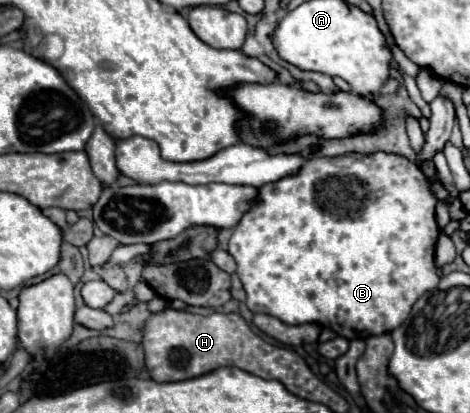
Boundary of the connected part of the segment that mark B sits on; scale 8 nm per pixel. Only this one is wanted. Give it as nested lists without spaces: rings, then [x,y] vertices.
[[[349,152],[335,158],[311,158],[301,166],[301,174],[293,174],[293,178],[281,178],[277,182],[269,182],[269,186],[261,186],[261,202],[249,210],[249,214],[243,214],[239,220],[231,240],[229,240],[229,254],[237,262],[237,274],[243,282],[243,288],[247,292],[247,308],[251,312],[263,312],[279,318],[285,324],[321,324],[325,328],[331,328],[339,336],[347,340],[355,338],[369,338],[375,334],[385,334],[401,326],[405,318],[409,316],[409,310],[421,298],[421,294],[435,290],[439,284],[437,268],[433,264],[435,256],[435,244],[439,236],[439,226],[435,220],[435,198],[429,194],[429,186],[425,186],[425,178],[421,178],[421,170],[413,166],[411,160],[399,154],[387,154],[387,152],[375,152],[375,154],[359,154]]]

